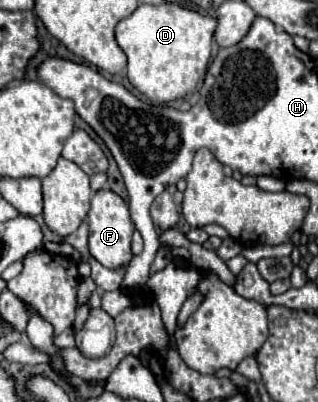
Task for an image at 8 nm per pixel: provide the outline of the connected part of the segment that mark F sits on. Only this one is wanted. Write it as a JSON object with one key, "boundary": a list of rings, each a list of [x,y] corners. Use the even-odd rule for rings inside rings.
{"boundary":[[[109,190],[97,192],[91,200],[87,220],[89,220],[89,254],[109,270],[127,266],[133,258],[131,236],[135,232],[135,224],[129,218],[129,206],[115,192]]]}

